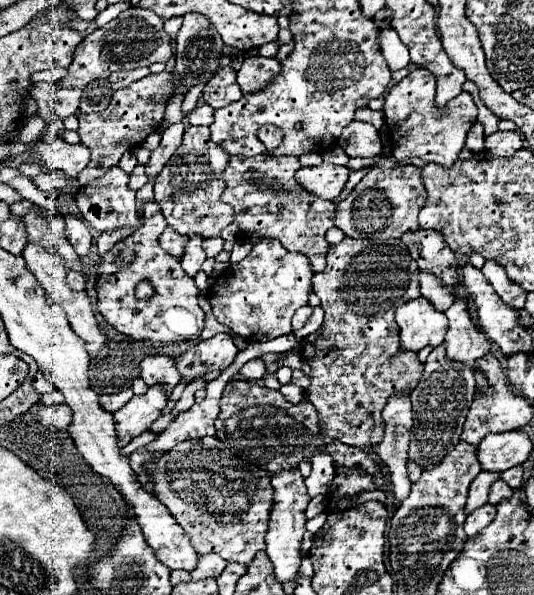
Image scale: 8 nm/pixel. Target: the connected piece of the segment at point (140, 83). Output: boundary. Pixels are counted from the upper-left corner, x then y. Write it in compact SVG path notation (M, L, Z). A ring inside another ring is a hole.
M162 71L158 75L150 73L144 79L134 81L126 89L116 91L112 95L110 105L104 111L88 113L88 115L80 113L78 115L78 119L80 119L80 127L78 127L80 141L92 149L90 163L78 175L80 187L102 177L110 167L114 167L120 161L120 157L126 151L134 151L136 147L140 147L146 141L146 137L150 133L158 131L158 125L164 119L164 111L166 111L166 103L168 103L172 87L174 87L174 77L170 71Z

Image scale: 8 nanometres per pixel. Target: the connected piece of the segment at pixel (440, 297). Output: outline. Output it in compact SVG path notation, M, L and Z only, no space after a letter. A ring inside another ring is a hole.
M418 271L418 279L420 279L422 295L424 295L428 301L432 301L436 309L446 311L446 309L454 303L454 295L440 283L440 279L436 279L432 273Z

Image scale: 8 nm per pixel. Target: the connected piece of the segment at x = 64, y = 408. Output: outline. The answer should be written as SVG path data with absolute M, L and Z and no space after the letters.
M66 403L48 405L39 412L38 416L42 425L56 429L56 431L62 431L72 421L72 409Z

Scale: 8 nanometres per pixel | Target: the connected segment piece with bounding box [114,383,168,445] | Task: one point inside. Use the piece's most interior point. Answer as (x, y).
(140, 412)

